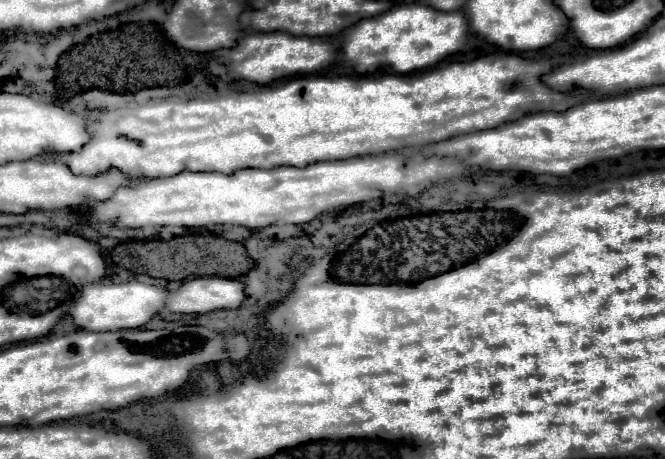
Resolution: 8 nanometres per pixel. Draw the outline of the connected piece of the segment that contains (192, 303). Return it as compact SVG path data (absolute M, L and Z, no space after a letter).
M194 278L168 292L166 310L182 314L204 314L220 308L238 308L244 300L244 286L230 278Z

